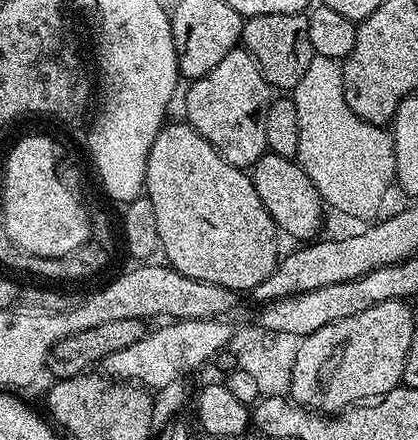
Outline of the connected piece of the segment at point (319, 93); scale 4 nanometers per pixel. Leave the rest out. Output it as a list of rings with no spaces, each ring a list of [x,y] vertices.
[[[314,55],[312,64],[308,64],[308,72],[304,72],[304,80],[294,87],[292,97],[296,116],[300,116],[300,148],[296,161],[318,189],[323,203],[350,218],[377,219],[378,209],[394,182],[394,139],[391,131],[366,122],[348,108],[342,83],[342,62],[328,56]]]

